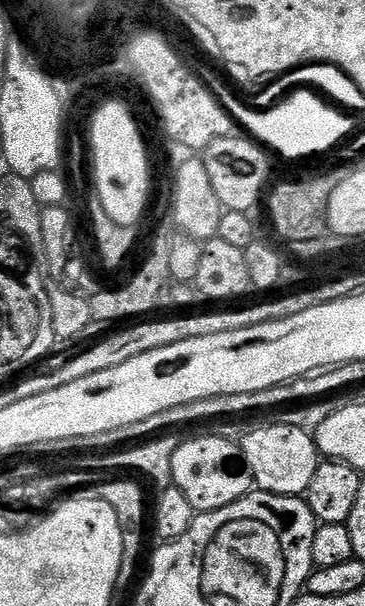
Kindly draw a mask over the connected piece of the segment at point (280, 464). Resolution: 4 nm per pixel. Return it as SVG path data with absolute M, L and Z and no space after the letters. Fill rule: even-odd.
M285 422L268 424L242 436L242 455L255 487L261 492L273 492L279 496L303 497L314 474L322 463L320 451L316 449L316 437L311 431Z

